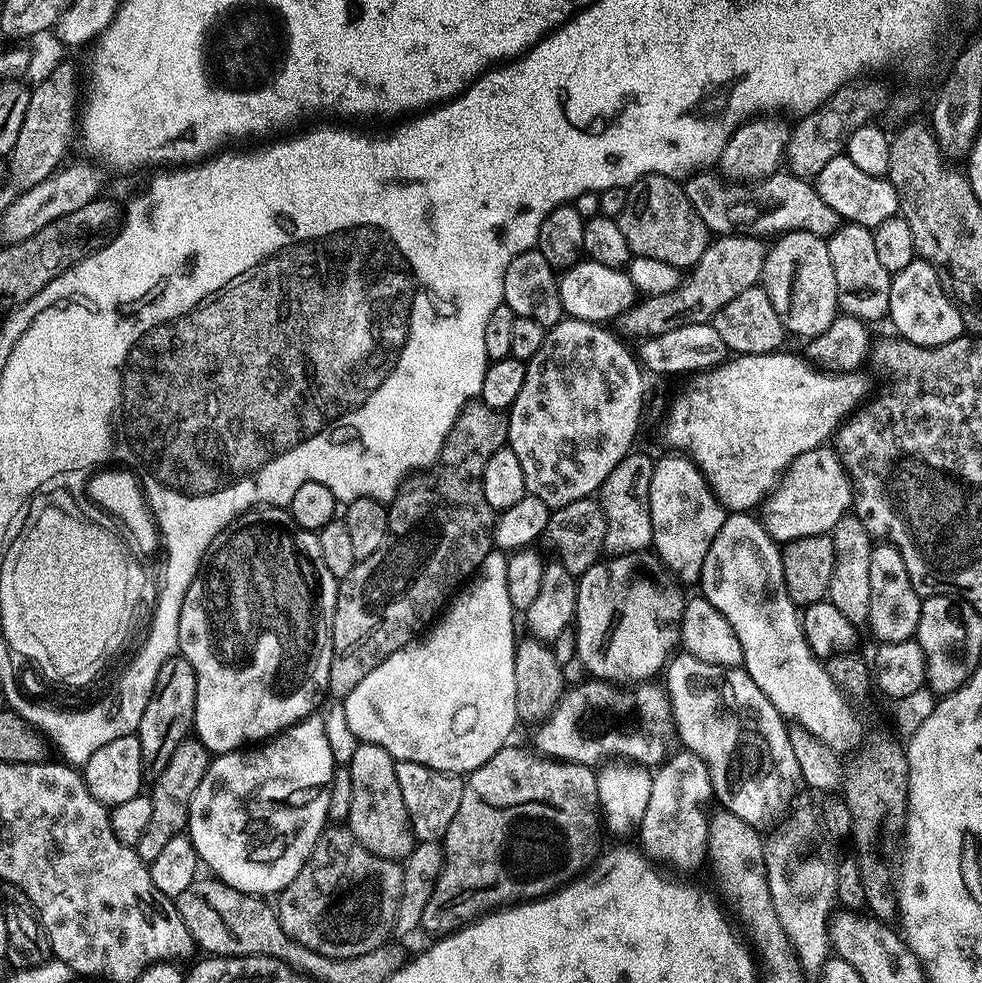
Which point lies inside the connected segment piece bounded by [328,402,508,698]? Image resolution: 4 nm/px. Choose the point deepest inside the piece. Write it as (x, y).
(441, 528)

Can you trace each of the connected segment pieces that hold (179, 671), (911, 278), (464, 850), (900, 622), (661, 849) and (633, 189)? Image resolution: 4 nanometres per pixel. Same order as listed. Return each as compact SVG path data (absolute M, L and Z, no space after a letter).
M177 654L158 670L156 689L152 691L150 702L146 706L146 714L142 714L142 722L138 729L142 746L142 766L145 777L155 778L166 770L170 756L183 740L189 739L194 725L194 702L196 701L196 679L194 670L187 664L183 656Z
M917 258L906 270L895 273L890 286L887 319L901 332L905 341L918 347L938 347L965 335L966 321L956 307L936 268L924 258Z
M505 746L501 748L500 751L495 752L488 759L487 764L483 764L481 768L476 768L473 772L467 773L464 780L464 789L462 790L462 803L458 806L458 814L454 814L454 822L450 822L450 826L442 838L444 864L438 874L434 894L430 894L430 902L426 902L426 910L422 910L420 928L423 931L436 932L432 934L447 934L489 910L496 910L501 906L511 906L517 902L547 896L548 893L556 891L557 888L578 876L597 855L596 839L600 836L600 824L602 828L602 809L600 795L598 794L597 773L584 764L566 764L551 758L540 758L544 760L538 760L536 757L527 756L526 753L519 752L518 749L512 747Z
M876 542L872 545L870 558L870 618L867 625L877 636L877 641L889 644L911 640L916 635L922 597L910 582L906 562L891 542Z
M680 750L677 756L669 755L655 769L650 786L650 803L646 805L646 814L638 825L643 851L655 861L688 860L691 856L704 856L708 846L708 824L710 811L708 803L713 803L712 769L696 752Z
M657 172L644 176L641 180L635 180L627 189L628 197L619 217L620 229L633 256L654 258L678 270L688 270L698 262L698 258L702 258L702 254L708 248L710 233L702 218L698 218L694 206L690 206L690 198L686 198L683 187L672 180L675 179L671 175L663 176Z

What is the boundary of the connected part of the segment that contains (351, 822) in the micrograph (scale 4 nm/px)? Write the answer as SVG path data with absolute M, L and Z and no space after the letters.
M360 742L357 749L354 750L352 760L346 766L350 770L351 783L350 814L346 821L346 827L352 831L354 838L358 838L358 842L362 842L362 846L366 846L366 850L387 860L403 861L412 853L414 837L412 823L406 814L406 802L402 802L402 789L398 786L396 761L392 759L389 752L382 750L382 746Z

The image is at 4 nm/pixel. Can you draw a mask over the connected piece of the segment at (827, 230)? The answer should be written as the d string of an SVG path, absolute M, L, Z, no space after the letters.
M777 170L771 176L753 184L756 184L752 188L753 202L768 208L768 212L762 213L756 220L757 233L809 232L827 238L833 236L842 223L840 215L830 210L826 202L822 202L815 183L798 178L792 172Z

